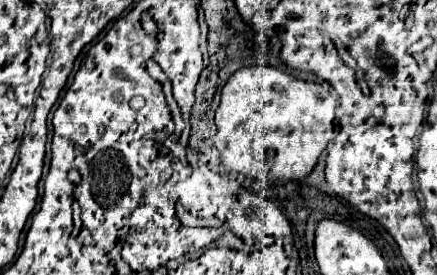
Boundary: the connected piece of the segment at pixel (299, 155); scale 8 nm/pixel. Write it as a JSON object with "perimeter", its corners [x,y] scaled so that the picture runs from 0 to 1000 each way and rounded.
{"perimeter":[[[568,244],[540,258],[508,324],[503,382],[494,396],[494,498],[490,527],[503,585],[522,622],[590,651],[604,680],[618,665],[686,658],[709,636],[728,593],[732,556],[764,505],[769,360],[746,302],[700,302],[627,244]]]}

